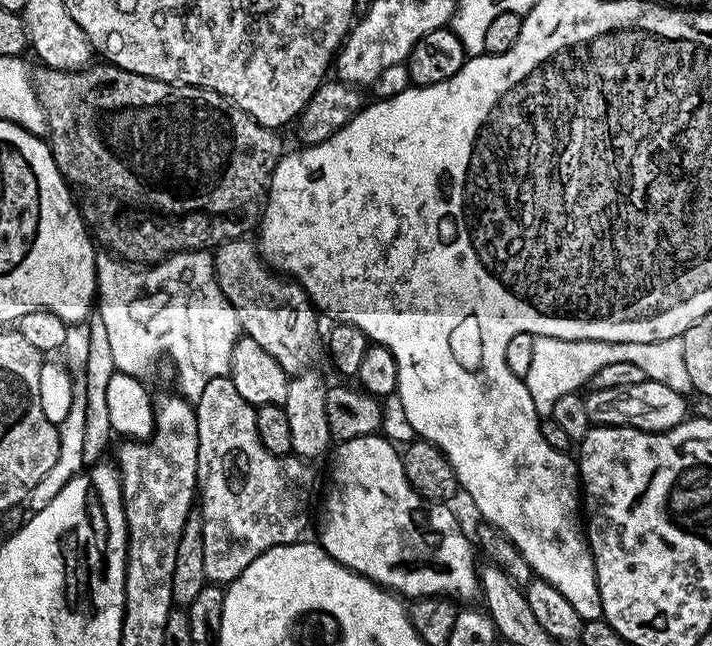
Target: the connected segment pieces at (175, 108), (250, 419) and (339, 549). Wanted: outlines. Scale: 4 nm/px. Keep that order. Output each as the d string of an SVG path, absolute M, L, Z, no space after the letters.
M107 62L93 63L87 68L79 69L75 72L67 72L66 70L54 70L53 68L37 67L31 73L32 85L36 88L36 97L42 106L42 110L48 119L48 136L50 137L50 147L52 149L52 157L58 166L58 170L63 174L64 181L67 182L73 189L74 199L80 210L80 217L84 219L84 223L88 225L88 231L92 233L95 243L101 249L107 250L113 256L133 265L133 266L151 266L161 260L165 260L167 256L171 256L173 252L199 252L201 250L212 250L224 243L225 240L239 240L249 235L248 231L257 227L261 212L264 211L264 201L268 190L268 184L272 180L272 172L276 169L276 163L280 161L281 156L285 155L286 147L280 141L281 133L274 128L267 128L258 122L254 122L254 118L250 118L250 114L246 114L238 106L234 106L224 96L220 96L217 92L213 92L211 88L199 88L198 86L190 86L189 84L167 84L161 80L154 78L146 78L142 74L134 74L127 72L121 68L115 68Z
M219 376L206 382L202 394L194 401L194 407L198 422L198 470L196 471L198 515L202 522L202 555L204 565L206 565L206 578L213 585L227 586L240 577L242 570L246 570L246 566L250 566L250 562L254 562L254 558L266 554L266 550L283 544L295 544L303 537L300 535L303 534L304 527L308 524L308 511L312 508L312 491L316 488L316 472L309 461L301 460L300 457L293 455L275 456L270 454L270 450L266 450L266 446L262 446L262 442L258 438L256 409L253 404L246 402L246 398L242 398L242 394L238 394L238 389L234 387L231 376Z
M384 434L341 440L331 449L331 456L332 469L328 472L328 493L320 512L318 543L332 560L404 598L447 596L457 602L477 599L480 578L473 541L464 537L447 503L423 500L410 486L401 453L398 448L396 452Z

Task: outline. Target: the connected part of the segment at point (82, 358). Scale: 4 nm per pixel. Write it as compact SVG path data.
M87 321L67 325L66 340L62 349L63 355L66 354L68 373L71 376L72 384L72 403L66 415L66 419L57 428L59 430L59 450L58 459L50 468L49 473L38 482L30 497L30 508L32 512L42 510L51 499L58 494L66 482L79 475L85 464L83 462L84 447L84 425L86 419L86 363L89 353L90 328Z

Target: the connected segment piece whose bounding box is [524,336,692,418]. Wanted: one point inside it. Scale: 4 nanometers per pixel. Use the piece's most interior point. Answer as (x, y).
(559, 366)

